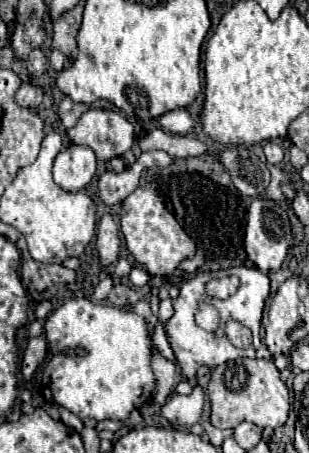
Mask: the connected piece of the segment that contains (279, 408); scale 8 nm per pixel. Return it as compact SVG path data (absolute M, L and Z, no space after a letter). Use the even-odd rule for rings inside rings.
M237 359L217 365L207 393L211 399L211 423L219 429L235 429L243 421L275 429L287 421L291 409L287 385L281 381L273 361L265 359Z

